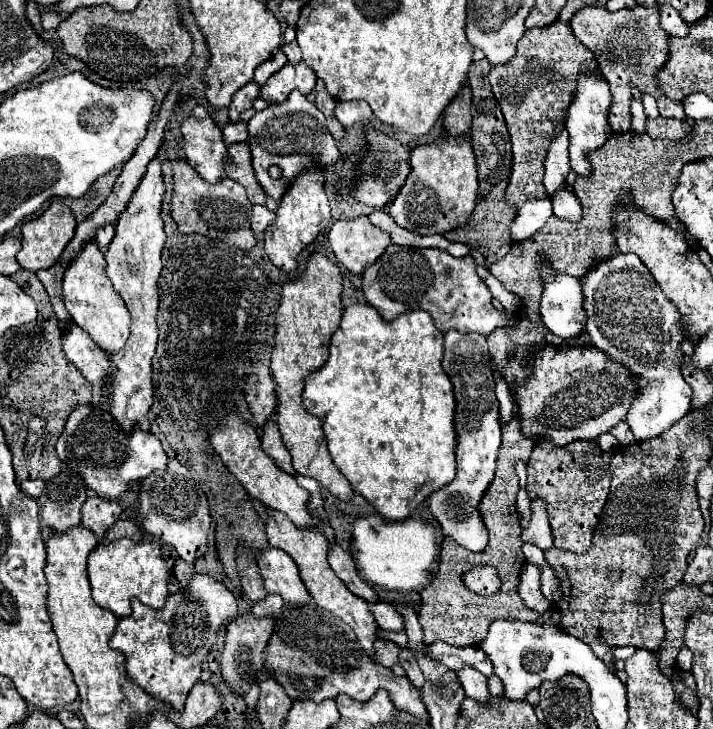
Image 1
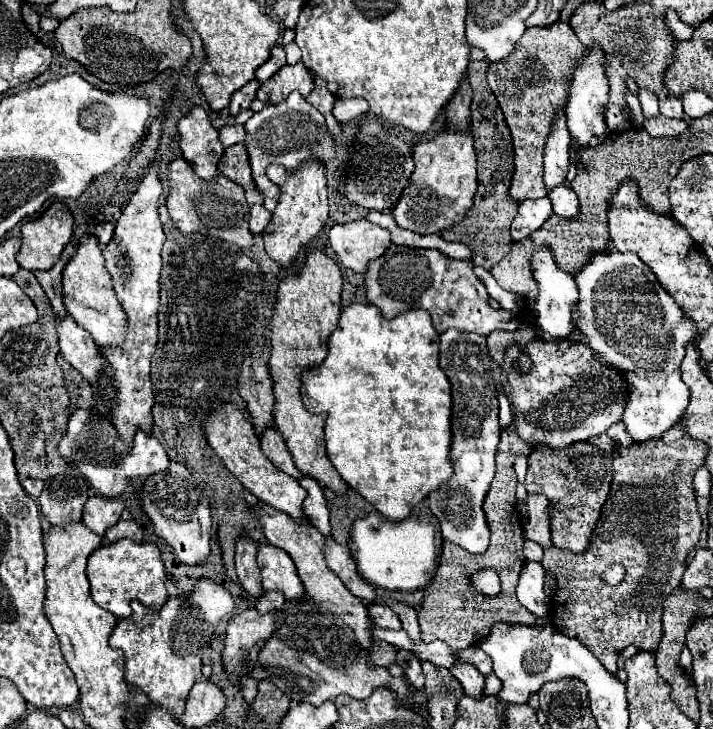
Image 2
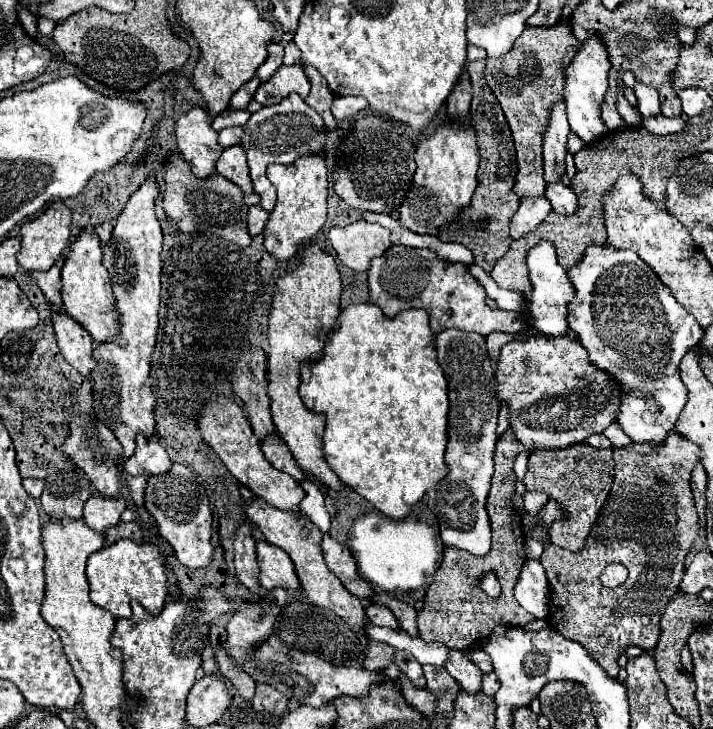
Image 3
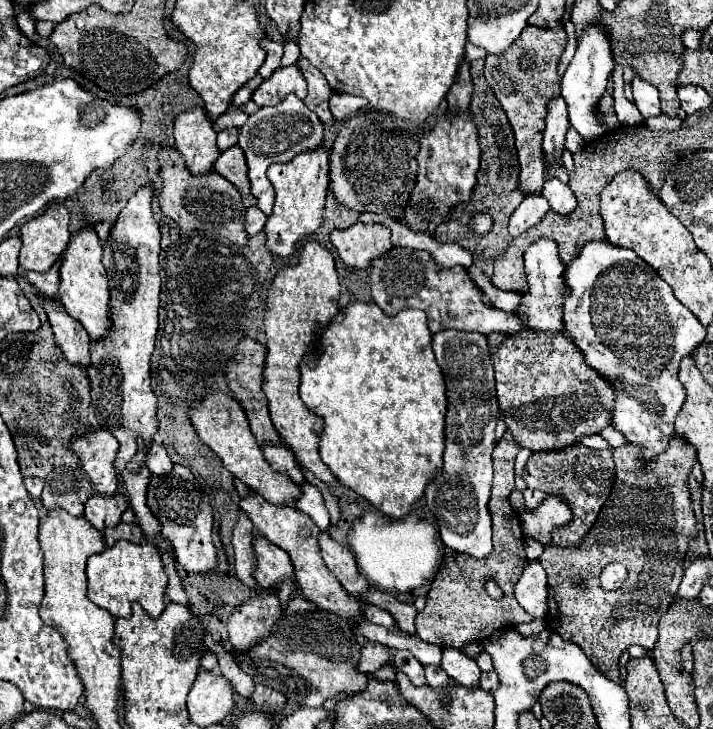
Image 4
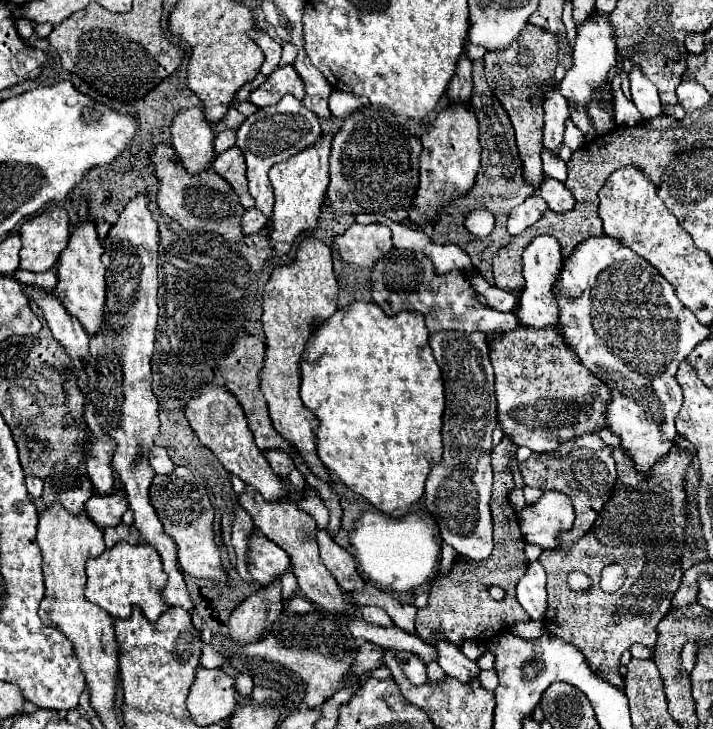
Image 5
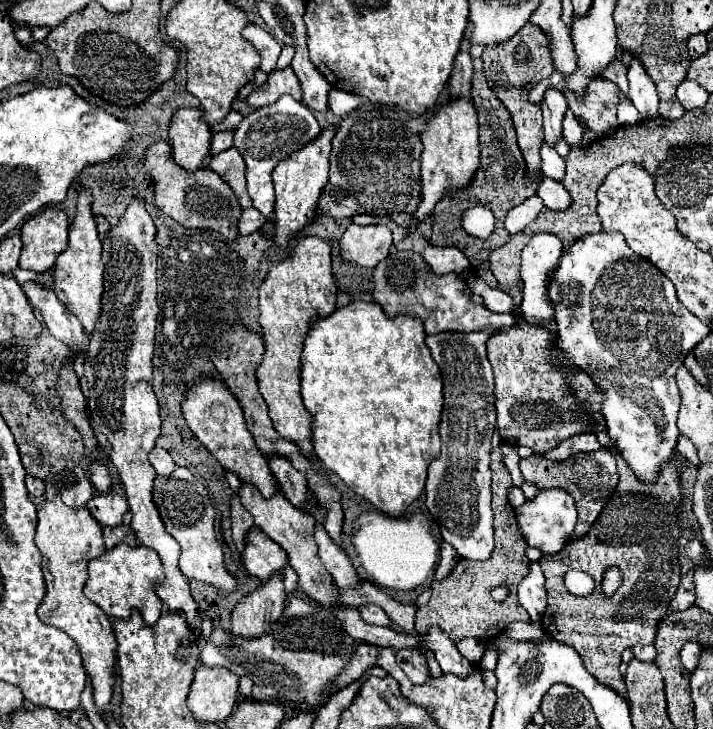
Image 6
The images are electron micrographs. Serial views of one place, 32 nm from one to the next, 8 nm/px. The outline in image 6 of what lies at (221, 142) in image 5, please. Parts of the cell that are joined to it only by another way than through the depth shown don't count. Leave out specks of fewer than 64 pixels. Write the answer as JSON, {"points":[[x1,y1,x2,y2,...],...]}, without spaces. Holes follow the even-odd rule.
{"points":[[216,132,212,134,212,148,210,148,210,156,216,156,224,150,232,148,232,132]]}

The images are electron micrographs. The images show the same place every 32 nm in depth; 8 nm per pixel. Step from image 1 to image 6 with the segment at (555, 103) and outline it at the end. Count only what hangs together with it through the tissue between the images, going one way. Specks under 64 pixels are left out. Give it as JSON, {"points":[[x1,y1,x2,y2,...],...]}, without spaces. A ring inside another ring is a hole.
{"points":[[528,22,516,36,512,36,508,42,496,44,496,46,486,46,484,54,484,74,488,80,488,86,496,96,504,102,504,106,510,110,516,132,518,132,518,146,522,150,522,156,528,164,530,176,540,172,540,142,542,142,542,112,540,106,528,102,530,90,544,78,548,78,554,68,552,68,552,58,548,52,548,38,540,28,532,22]]}

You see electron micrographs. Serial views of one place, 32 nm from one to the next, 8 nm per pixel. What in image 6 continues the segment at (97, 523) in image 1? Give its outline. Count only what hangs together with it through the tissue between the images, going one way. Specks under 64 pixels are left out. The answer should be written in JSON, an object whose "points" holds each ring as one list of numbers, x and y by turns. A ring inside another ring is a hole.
{"points":[[114,482,110,492,92,498,86,506,92,512,92,516,98,520,100,526,118,526,124,514,128,512,126,492,120,482]]}

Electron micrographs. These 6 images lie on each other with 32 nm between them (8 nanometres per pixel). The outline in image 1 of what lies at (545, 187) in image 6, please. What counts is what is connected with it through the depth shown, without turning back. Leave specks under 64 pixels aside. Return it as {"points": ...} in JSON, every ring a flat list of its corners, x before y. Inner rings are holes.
{"points":[[556,190,552,196,552,206,554,206,554,214,562,220,580,220,580,214,582,214,582,208,580,208,580,202,576,198,576,194,572,190]]}

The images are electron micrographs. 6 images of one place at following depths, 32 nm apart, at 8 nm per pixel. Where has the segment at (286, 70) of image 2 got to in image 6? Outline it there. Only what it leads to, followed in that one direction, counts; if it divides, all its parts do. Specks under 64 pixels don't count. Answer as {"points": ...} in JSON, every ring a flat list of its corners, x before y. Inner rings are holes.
{"points":[[284,68,284,70,274,70,268,74,268,80,264,86,256,88,248,98,246,102,252,106,252,108,262,108,266,104,272,104,276,102,282,94,290,94,292,98,300,100,302,98,302,92,300,92,300,82,296,80,296,74,292,72,292,68]]}

